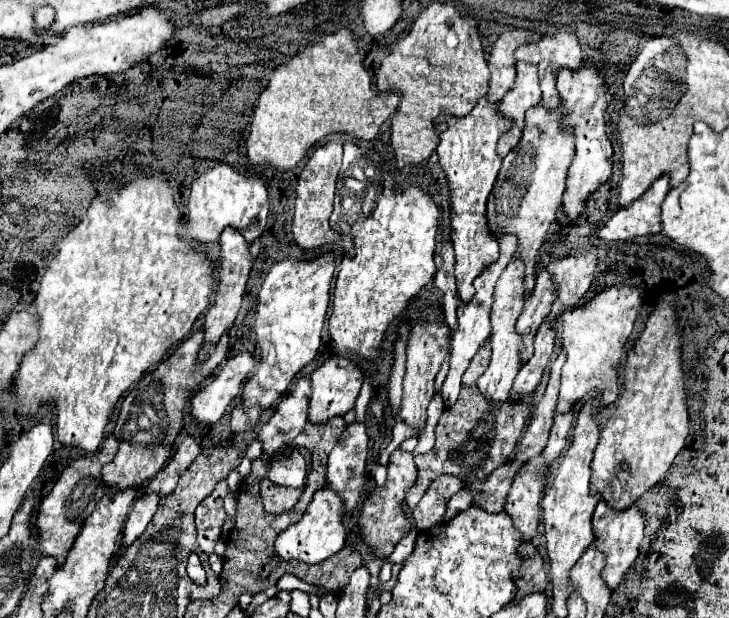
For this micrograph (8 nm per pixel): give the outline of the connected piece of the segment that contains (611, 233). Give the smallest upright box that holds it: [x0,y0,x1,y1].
[598,176,670,242]

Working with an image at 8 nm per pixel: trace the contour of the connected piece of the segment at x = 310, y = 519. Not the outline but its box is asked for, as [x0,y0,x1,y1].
[274,484,348,564]

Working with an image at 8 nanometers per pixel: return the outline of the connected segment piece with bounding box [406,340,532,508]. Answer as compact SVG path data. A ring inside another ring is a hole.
M486 340L478 348L476 356L472 358L468 370L462 376L460 398L456 400L454 406L446 408L438 420L436 446L426 454L416 456L418 478L406 496L406 504L410 508L414 508L420 502L428 484L440 474L462 476L470 472L490 472L492 470L490 466L498 466L500 460L508 460L510 454L514 452L514 446L522 434L524 422L530 416L532 396L526 396L520 402L506 400L504 404L492 404L492 400L484 400L484 396L480 396L480 390L476 388L476 380L484 374L484 368L488 368L490 354L492 354L492 348L488 348L488 340Z

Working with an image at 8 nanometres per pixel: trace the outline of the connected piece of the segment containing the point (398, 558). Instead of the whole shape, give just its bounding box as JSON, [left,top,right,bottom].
[387,528,420,564]

